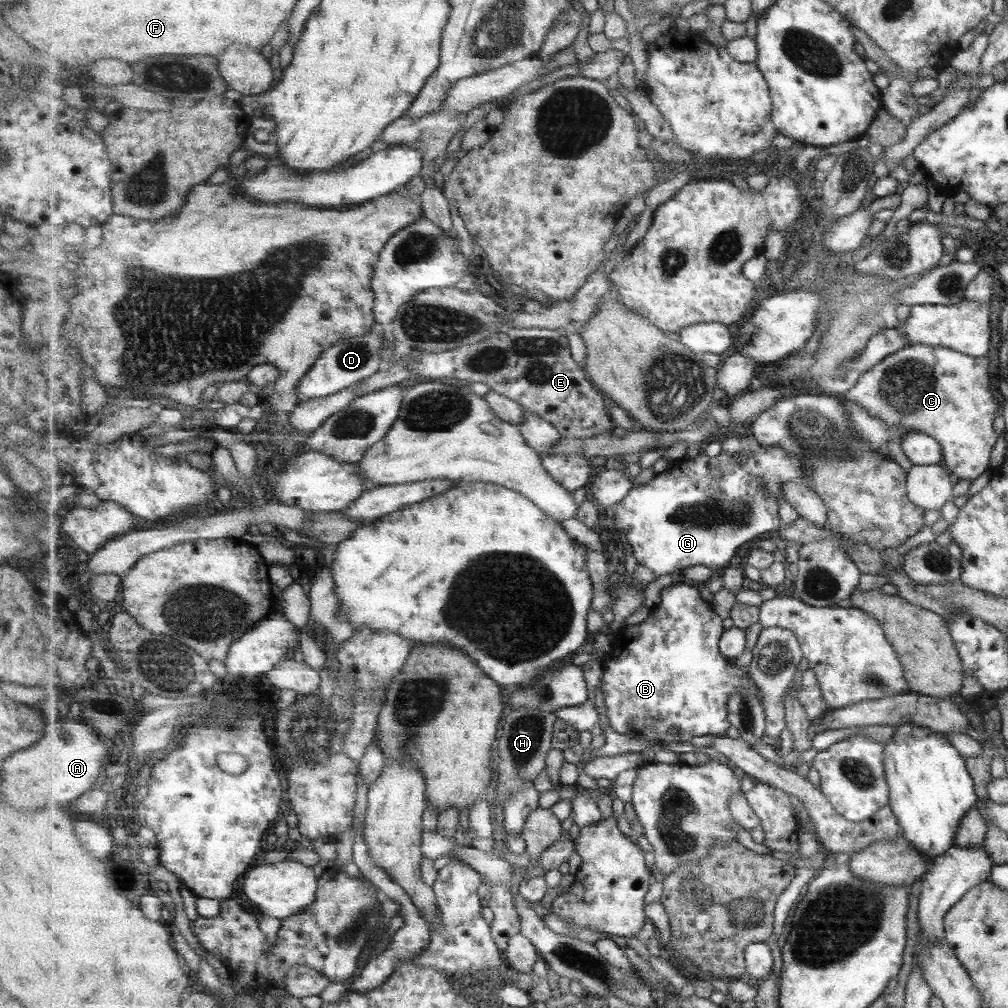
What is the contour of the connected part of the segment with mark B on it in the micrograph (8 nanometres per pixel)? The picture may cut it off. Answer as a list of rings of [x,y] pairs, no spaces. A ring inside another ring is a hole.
[[[685,581],[663,587],[659,594],[660,603],[650,610],[643,622],[632,626],[631,638],[617,645],[615,651],[602,660],[601,689],[610,726],[615,732],[629,736],[633,741],[643,738],[663,743],[685,743],[693,740],[693,736],[725,736],[732,725],[728,718],[730,694],[751,691],[763,703],[762,691],[752,681],[747,669],[733,667],[733,660],[722,654],[720,642],[726,632],[723,618],[713,610],[711,602],[701,598],[701,591]],[[671,726],[679,728],[679,734],[669,733]]]

